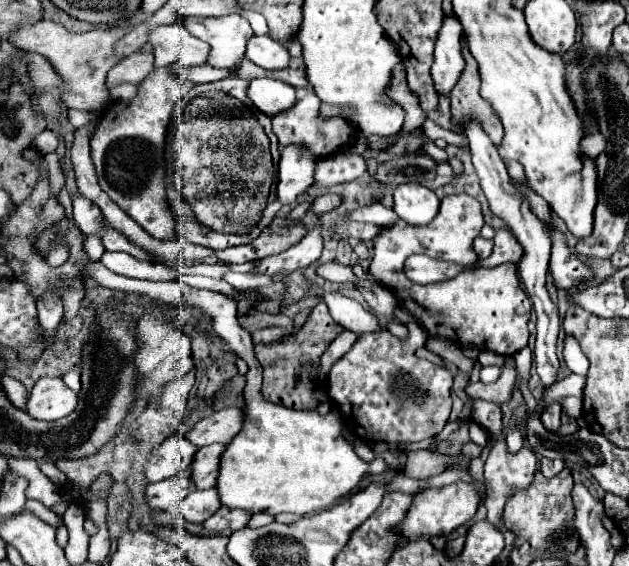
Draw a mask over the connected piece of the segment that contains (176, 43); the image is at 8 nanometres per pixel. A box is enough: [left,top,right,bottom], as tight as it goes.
[148,25,210,69]

